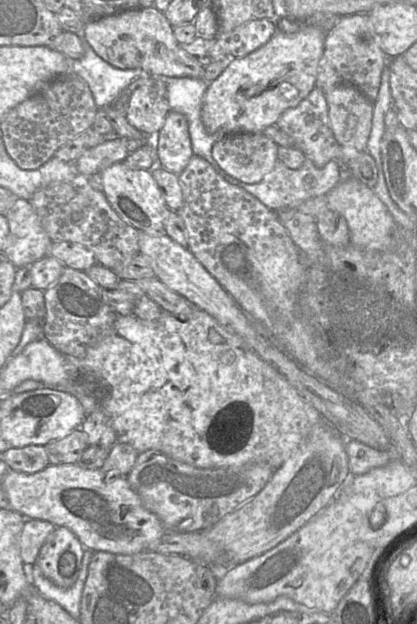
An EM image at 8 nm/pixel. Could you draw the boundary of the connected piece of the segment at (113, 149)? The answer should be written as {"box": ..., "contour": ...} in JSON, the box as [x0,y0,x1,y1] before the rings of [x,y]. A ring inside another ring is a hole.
{"box":[73,138,129,174],"contour":[[[116,138],[107,140],[87,150],[73,162],[79,174],[100,174],[109,166],[124,161],[129,155],[125,145],[126,139]]]}

